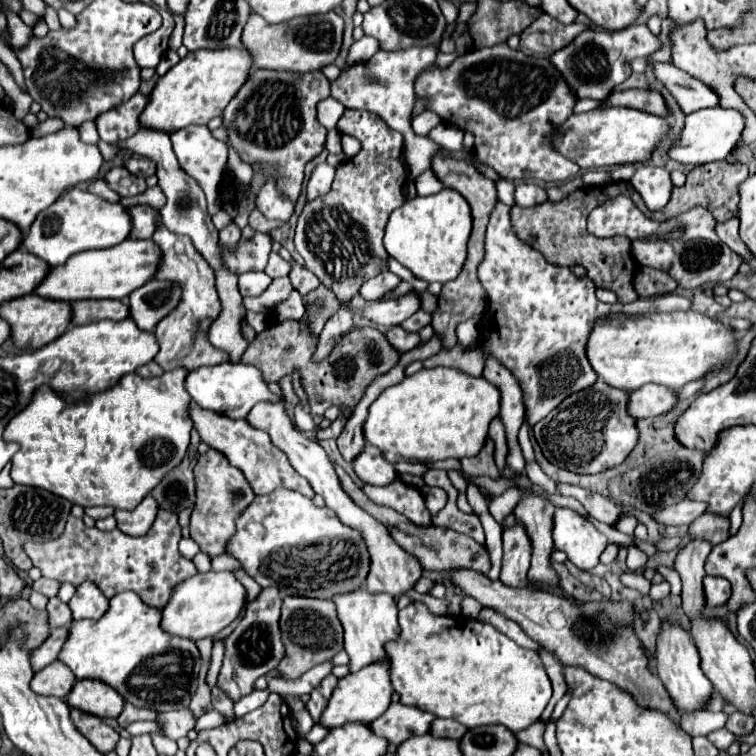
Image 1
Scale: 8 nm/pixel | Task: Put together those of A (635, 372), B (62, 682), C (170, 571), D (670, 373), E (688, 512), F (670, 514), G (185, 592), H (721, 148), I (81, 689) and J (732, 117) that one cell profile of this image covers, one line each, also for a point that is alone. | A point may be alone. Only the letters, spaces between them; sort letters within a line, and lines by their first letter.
A D
B
C
E F
G
H J
I

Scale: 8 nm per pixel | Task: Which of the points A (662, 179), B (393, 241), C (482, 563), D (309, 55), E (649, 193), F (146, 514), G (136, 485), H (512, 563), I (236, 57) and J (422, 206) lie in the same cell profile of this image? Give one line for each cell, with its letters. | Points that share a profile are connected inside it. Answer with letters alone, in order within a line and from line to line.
A E
B J
C
D
F
G
H
I

